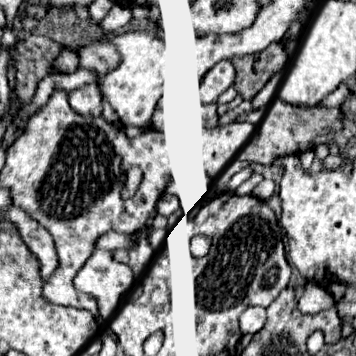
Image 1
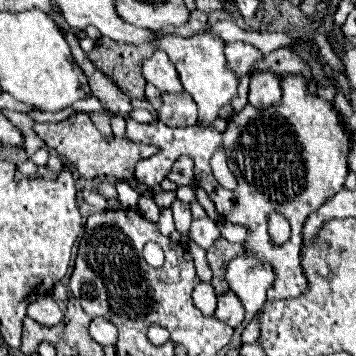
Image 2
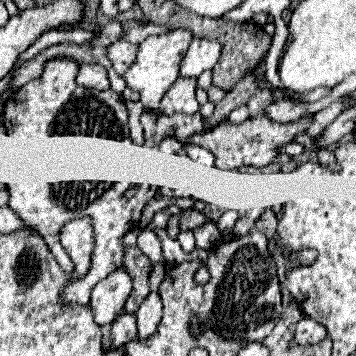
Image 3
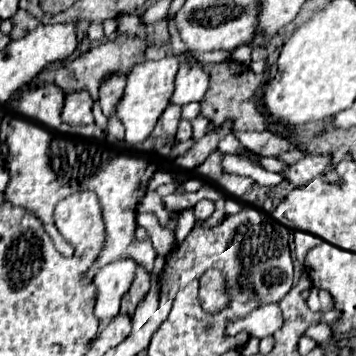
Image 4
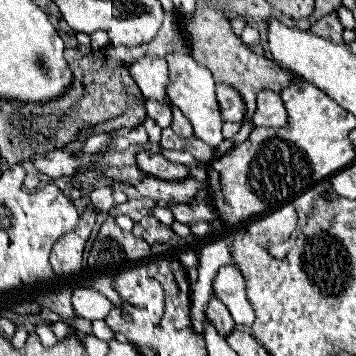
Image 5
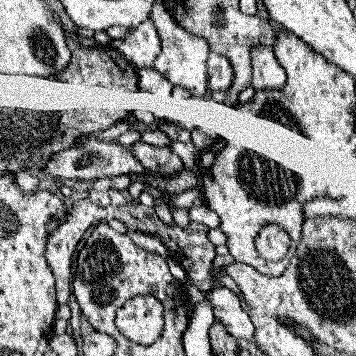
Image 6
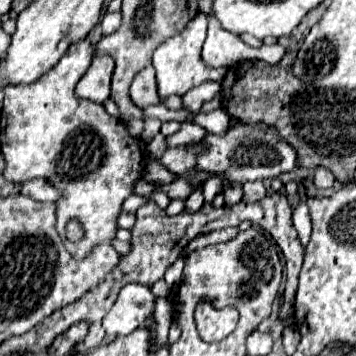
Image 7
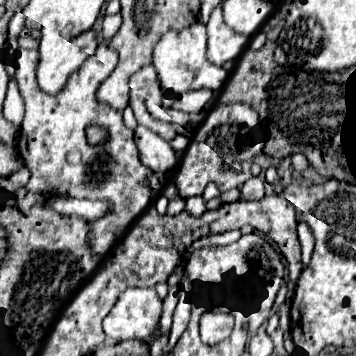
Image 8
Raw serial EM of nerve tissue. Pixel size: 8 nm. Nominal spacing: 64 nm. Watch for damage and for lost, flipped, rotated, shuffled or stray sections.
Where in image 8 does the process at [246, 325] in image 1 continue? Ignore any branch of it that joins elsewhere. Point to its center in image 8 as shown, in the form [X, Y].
[260, 348]

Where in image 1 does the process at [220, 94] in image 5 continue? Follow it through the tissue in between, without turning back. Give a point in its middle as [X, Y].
[100, 58]

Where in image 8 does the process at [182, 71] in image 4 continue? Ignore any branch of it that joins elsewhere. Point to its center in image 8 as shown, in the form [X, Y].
[224, 44]

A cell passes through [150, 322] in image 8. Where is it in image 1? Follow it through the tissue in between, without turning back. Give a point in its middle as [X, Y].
[105, 279]

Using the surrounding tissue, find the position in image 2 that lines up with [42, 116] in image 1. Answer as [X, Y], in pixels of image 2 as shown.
[313, 110]

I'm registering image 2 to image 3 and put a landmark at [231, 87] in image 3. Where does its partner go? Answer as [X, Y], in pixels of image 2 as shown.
[124, 99]

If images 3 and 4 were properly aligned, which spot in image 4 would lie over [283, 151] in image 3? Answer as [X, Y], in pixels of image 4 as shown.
[269, 180]

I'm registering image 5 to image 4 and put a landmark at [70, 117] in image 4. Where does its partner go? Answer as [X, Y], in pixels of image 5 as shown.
[278, 119]

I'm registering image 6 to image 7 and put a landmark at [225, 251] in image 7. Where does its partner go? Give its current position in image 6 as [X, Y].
[129, 256]

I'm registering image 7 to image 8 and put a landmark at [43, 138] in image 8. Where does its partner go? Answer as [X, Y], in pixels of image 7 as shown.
[21, 124]

